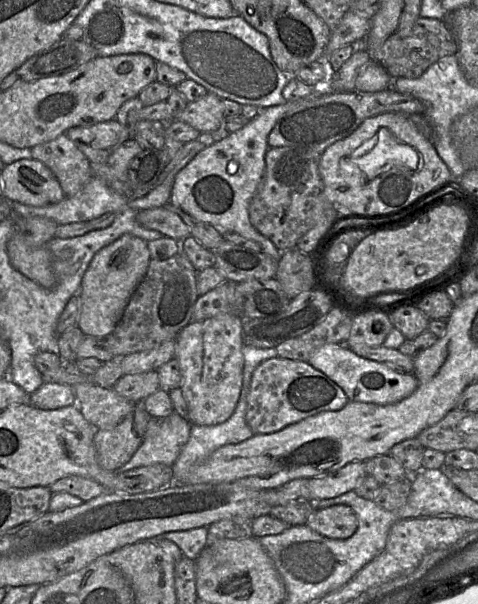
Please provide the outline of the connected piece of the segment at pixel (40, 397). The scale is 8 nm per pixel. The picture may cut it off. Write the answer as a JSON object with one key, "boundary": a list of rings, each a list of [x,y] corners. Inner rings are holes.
{"boundary":[[[43,383],[29,394],[30,404],[42,410],[54,410],[76,404],[72,386],[59,383]]]}

